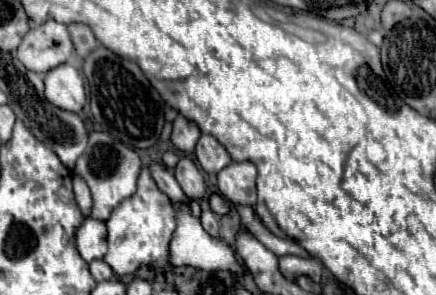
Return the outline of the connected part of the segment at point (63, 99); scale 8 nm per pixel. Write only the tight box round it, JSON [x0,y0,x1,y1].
[45,65,85,113]

